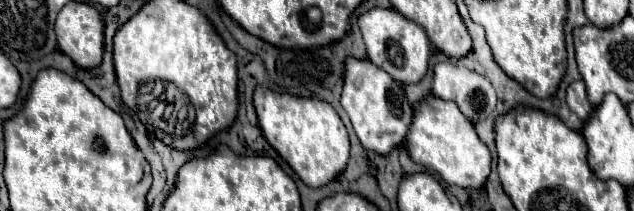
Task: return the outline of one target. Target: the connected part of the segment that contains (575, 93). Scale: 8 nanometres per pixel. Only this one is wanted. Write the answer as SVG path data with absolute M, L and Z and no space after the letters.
M577 80L577 82L573 82L573 84L567 88L567 104L569 104L569 108L579 116L581 122L585 122L585 120L591 116L593 106L591 106L591 102L587 100L587 90L585 90L583 80Z

